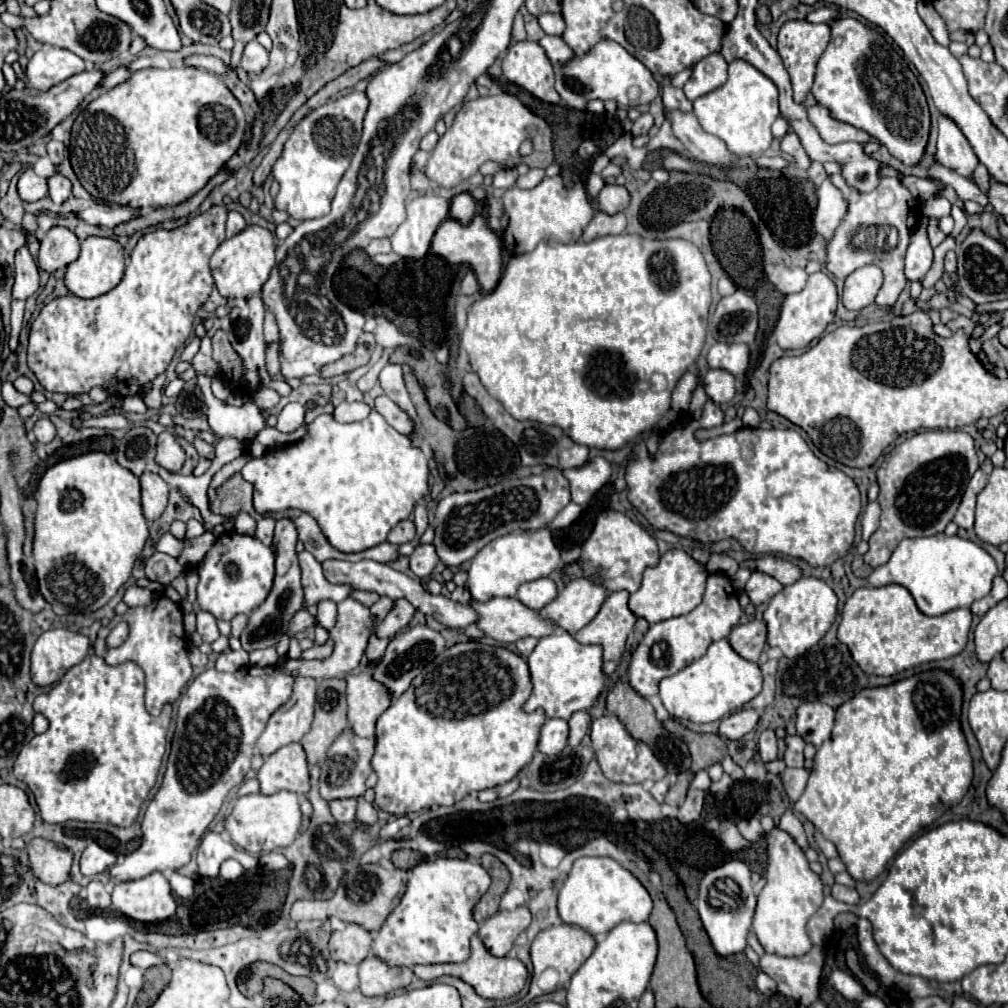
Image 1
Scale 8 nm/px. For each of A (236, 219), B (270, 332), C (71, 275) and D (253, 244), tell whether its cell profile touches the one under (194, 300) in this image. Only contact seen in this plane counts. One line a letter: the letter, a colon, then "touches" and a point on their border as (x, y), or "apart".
A: touches (224, 225)
B: apart
C: touches (104, 292)
D: touches (209, 263)

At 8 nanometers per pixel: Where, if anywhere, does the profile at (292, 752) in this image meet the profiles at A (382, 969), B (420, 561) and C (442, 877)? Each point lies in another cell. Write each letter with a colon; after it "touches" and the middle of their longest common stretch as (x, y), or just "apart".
A: apart
B: apart
C: apart

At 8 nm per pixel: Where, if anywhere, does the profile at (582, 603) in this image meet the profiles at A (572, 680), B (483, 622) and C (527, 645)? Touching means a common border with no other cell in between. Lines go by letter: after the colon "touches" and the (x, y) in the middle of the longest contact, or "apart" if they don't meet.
A: touches (564, 630)
B: touches (547, 620)
C: apart

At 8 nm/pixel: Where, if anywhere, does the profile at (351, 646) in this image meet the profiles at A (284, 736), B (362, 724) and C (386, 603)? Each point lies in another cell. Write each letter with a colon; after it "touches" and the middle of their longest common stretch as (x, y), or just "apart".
A: touches (307, 676)
B: touches (350, 672)
C: touches (370, 614)

